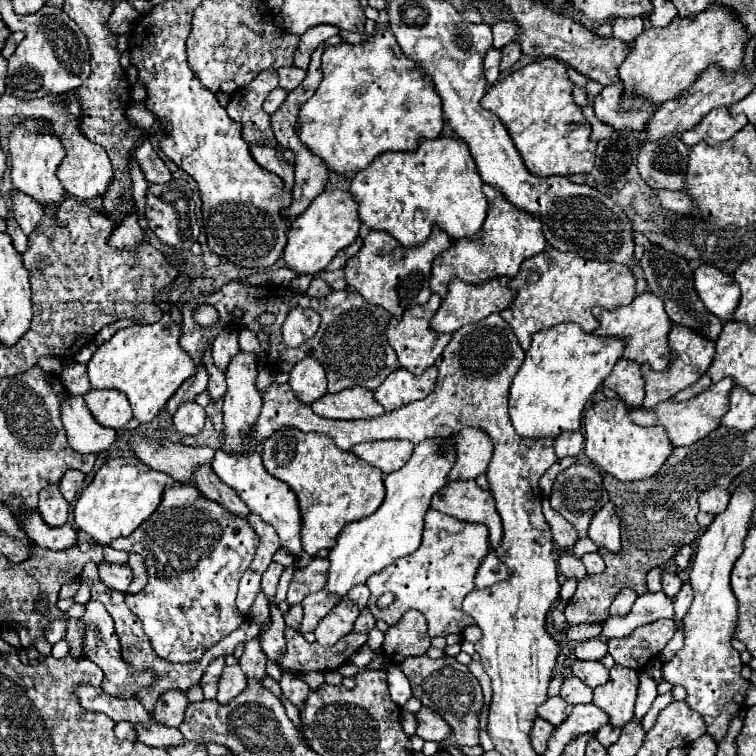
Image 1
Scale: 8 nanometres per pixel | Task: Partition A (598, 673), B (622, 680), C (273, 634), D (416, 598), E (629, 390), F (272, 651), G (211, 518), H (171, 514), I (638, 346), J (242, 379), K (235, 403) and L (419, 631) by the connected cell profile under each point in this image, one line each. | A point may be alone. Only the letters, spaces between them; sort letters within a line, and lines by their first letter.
A
B
C F
D
E
G H
I
J K
L

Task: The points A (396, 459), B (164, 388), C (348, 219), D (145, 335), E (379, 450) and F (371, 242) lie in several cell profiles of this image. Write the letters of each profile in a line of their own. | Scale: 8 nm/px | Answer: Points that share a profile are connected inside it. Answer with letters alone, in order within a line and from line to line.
A E
B D
C
F

